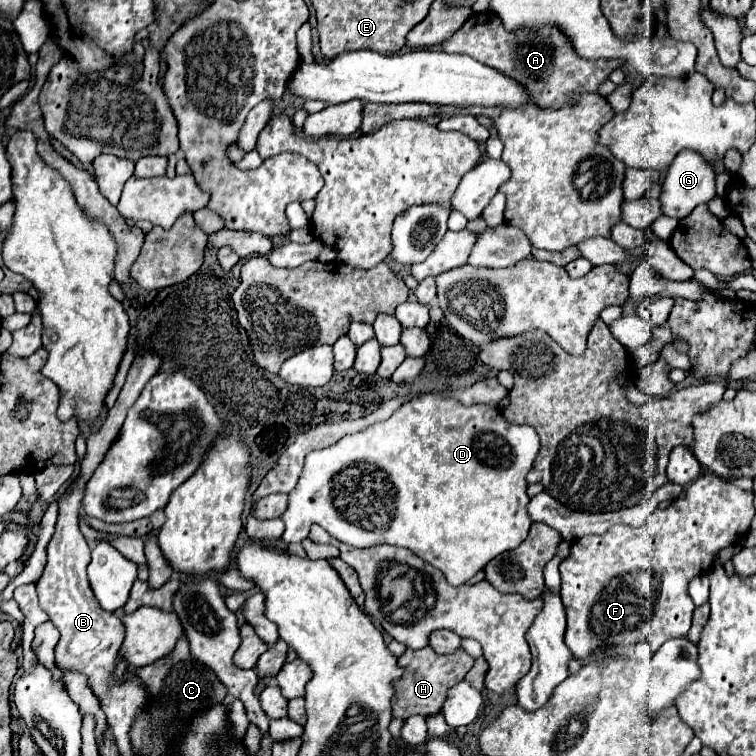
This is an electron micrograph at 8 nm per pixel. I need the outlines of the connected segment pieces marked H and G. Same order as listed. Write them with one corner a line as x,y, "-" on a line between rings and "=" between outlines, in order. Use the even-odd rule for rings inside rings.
430,647
412,651
408,649
398,657
398,665
404,669
404,675
394,683
394,699
392,699
392,709
398,719
408,719
410,715
422,715
428,717
430,713
438,713
444,705
444,697
448,689
466,677
470,671
474,659
464,651
458,649
452,655
438,655
=
684,151
676,157
676,161
670,165
666,179
662,183
662,195
660,195
660,205
662,205
662,213
674,219
684,219
692,213
694,207
710,201
712,197
716,197
714,191
714,171
706,161
700,161
700,157
696,157
696,153
692,151

